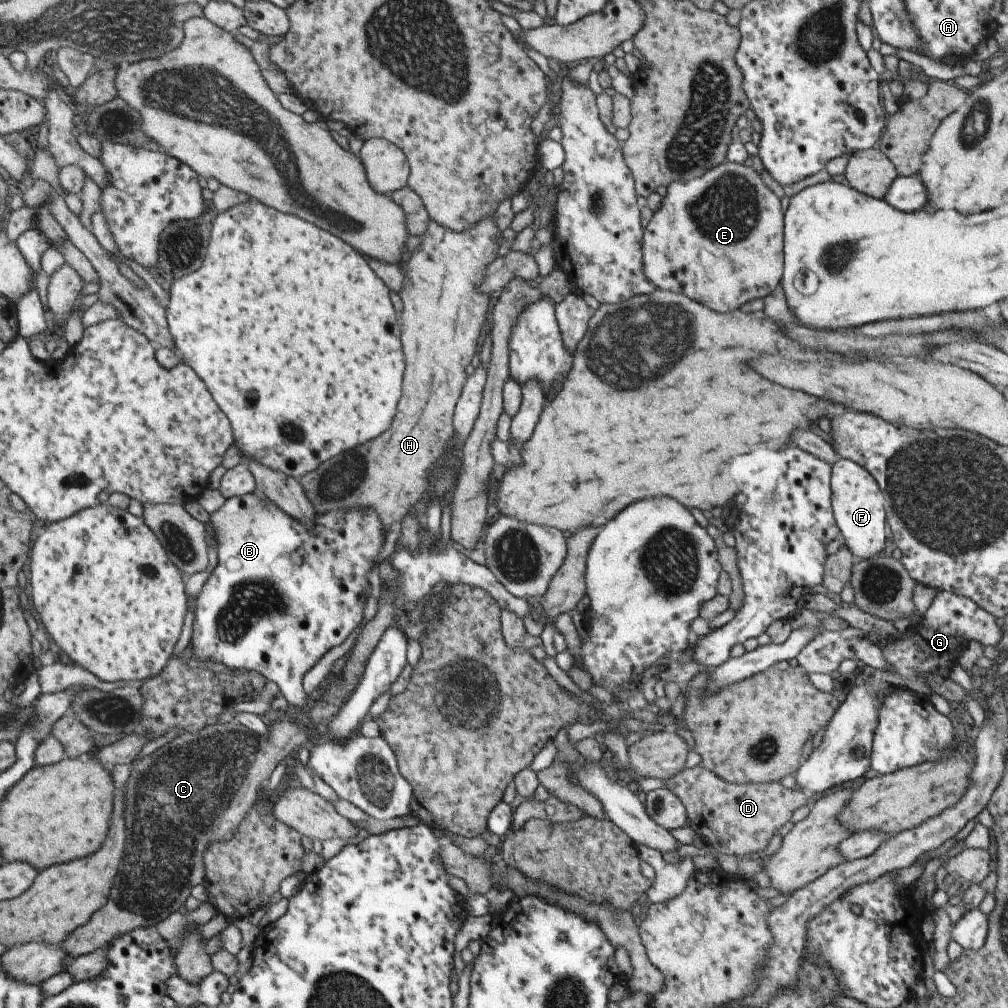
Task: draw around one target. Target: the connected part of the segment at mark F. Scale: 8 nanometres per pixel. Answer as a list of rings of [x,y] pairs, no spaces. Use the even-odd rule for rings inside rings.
[[[840,459],[831,466],[831,506],[840,529],[840,537],[850,548],[855,562],[872,558],[884,551],[886,511],[882,490],[872,474],[862,465]]]

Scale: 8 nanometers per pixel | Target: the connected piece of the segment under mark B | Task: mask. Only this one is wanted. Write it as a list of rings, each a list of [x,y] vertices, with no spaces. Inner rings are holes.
[[[257,491],[244,496],[226,499],[224,505],[211,515],[207,523],[207,530],[210,534],[214,534],[218,563],[195,600],[195,616],[190,640],[190,644],[192,644],[192,660],[195,662],[213,661],[222,663],[236,671],[257,672],[263,675],[267,681],[276,682],[280,687],[280,694],[284,696],[290,708],[303,708],[304,710],[308,709],[304,704],[306,704],[309,694],[304,692],[302,680],[306,672],[319,662],[326,652],[342,644],[354,632],[355,628],[362,623],[366,602],[372,592],[367,573],[378,564],[377,558],[388,536],[384,526],[382,526],[382,522],[380,522],[380,518],[378,518],[378,514],[376,514],[376,510],[372,510],[372,508],[350,510],[342,510],[340,508],[340,510],[330,510],[330,512],[320,512],[320,514],[316,513],[315,515],[314,524],[306,526],[305,523],[292,518],[280,506],[272,502],[270,498],[261,495]]]

